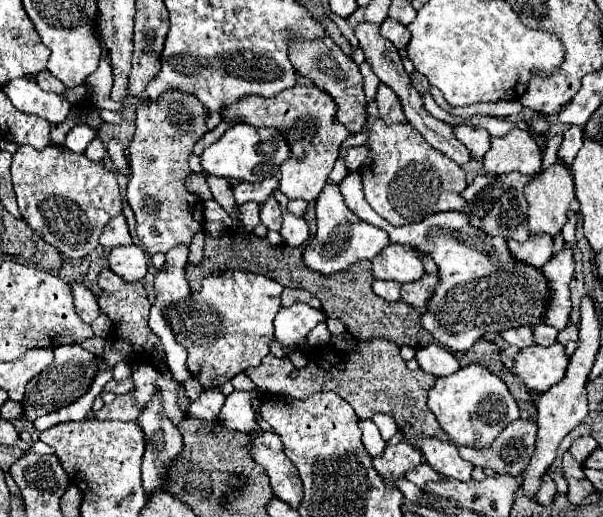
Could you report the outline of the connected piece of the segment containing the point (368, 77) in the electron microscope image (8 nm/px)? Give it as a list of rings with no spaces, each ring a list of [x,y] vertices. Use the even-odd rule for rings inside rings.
[[[364,62],[364,64],[360,66],[360,72],[362,72],[362,76],[364,76],[364,94],[366,94],[366,100],[368,100],[368,104],[370,104],[370,102],[374,100],[374,96],[376,96],[376,88],[378,88],[380,80],[378,80],[378,76],[372,72],[372,68],[370,68],[368,62]]]

